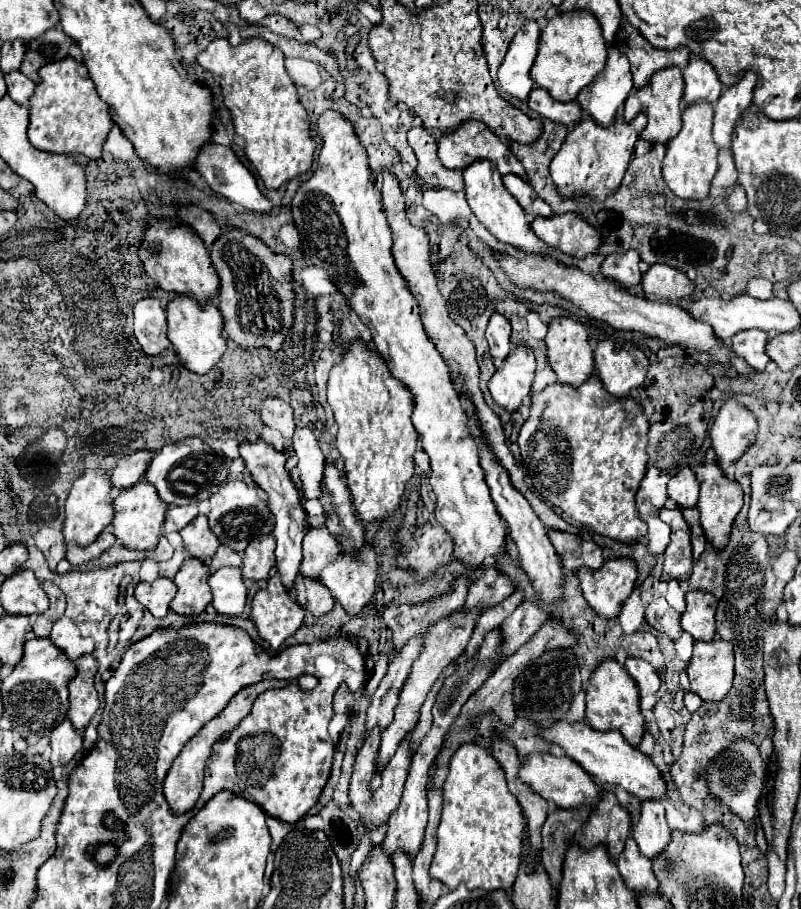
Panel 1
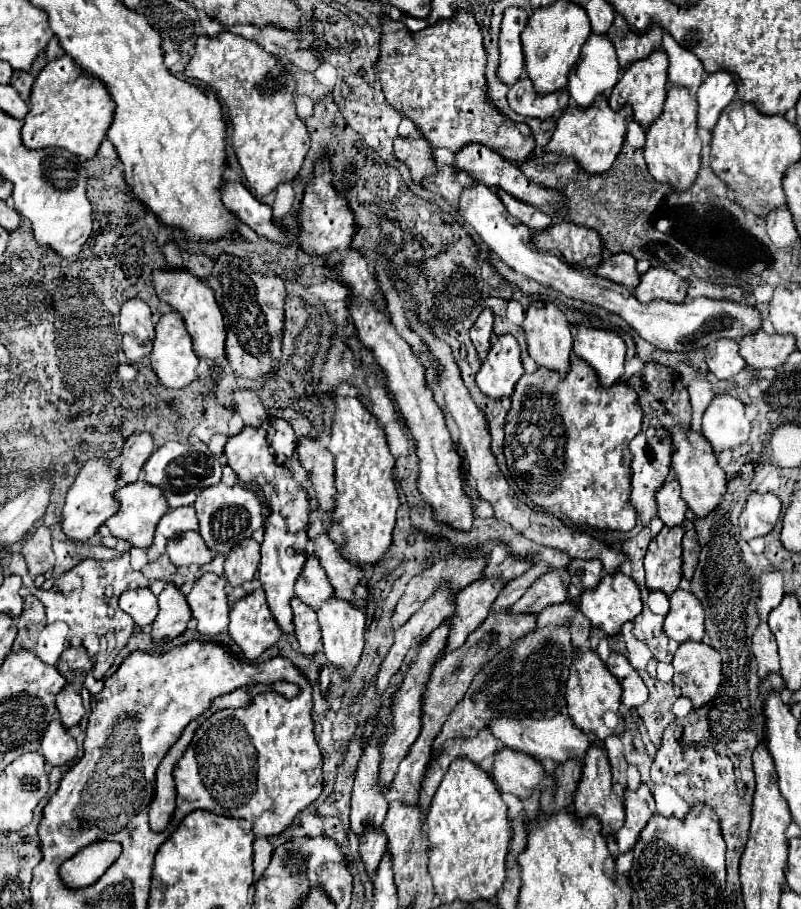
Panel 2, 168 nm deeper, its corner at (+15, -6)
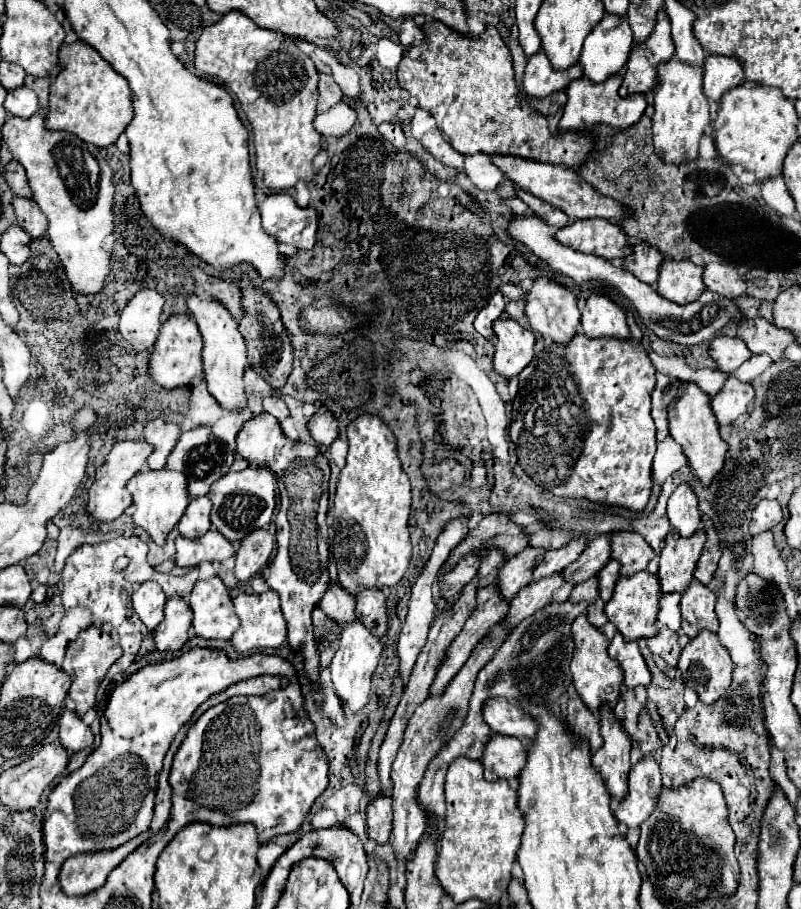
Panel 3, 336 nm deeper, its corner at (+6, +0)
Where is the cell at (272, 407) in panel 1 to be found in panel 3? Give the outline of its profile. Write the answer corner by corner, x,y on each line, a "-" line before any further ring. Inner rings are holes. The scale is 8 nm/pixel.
246,369
244,383
246,383
246,405
254,415
260,415
264,397
274,395
274,389
258,373
254,373
252,369

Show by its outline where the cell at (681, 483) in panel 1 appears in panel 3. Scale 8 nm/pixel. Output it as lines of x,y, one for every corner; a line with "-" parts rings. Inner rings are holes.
680,483
676,491
668,499
668,519
672,527
682,535
690,537
694,529
698,529
700,523
700,511
698,511
698,501
688,483

